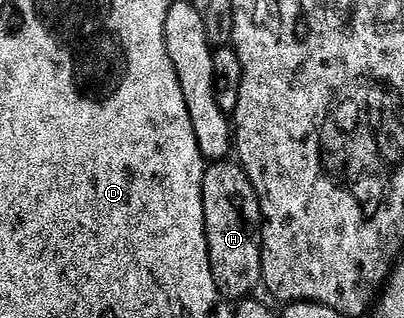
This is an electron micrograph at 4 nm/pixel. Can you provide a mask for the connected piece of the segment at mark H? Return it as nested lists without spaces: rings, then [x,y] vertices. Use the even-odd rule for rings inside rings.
[[[230,155],[206,164],[203,177],[205,195],[205,235],[209,239],[209,262],[222,294],[240,298],[259,281],[261,260],[261,215],[257,192],[245,165]]]

